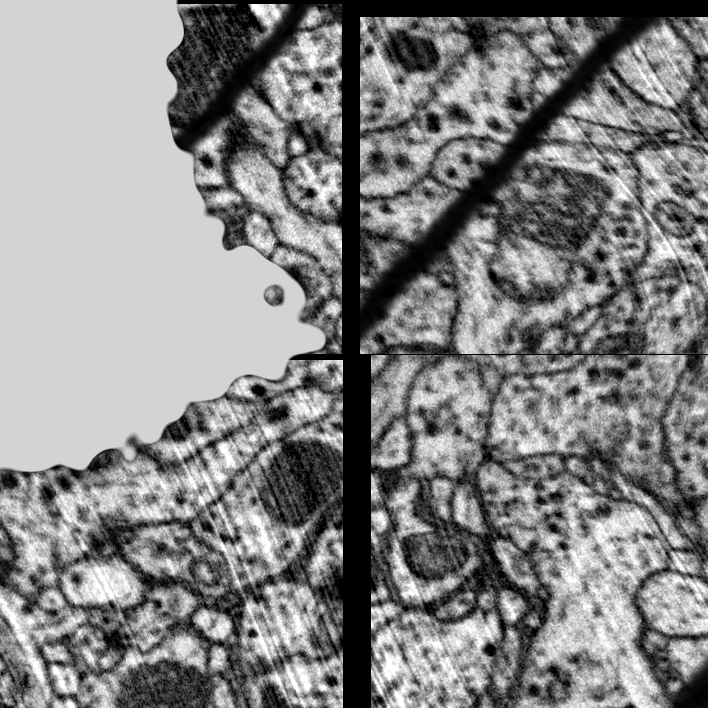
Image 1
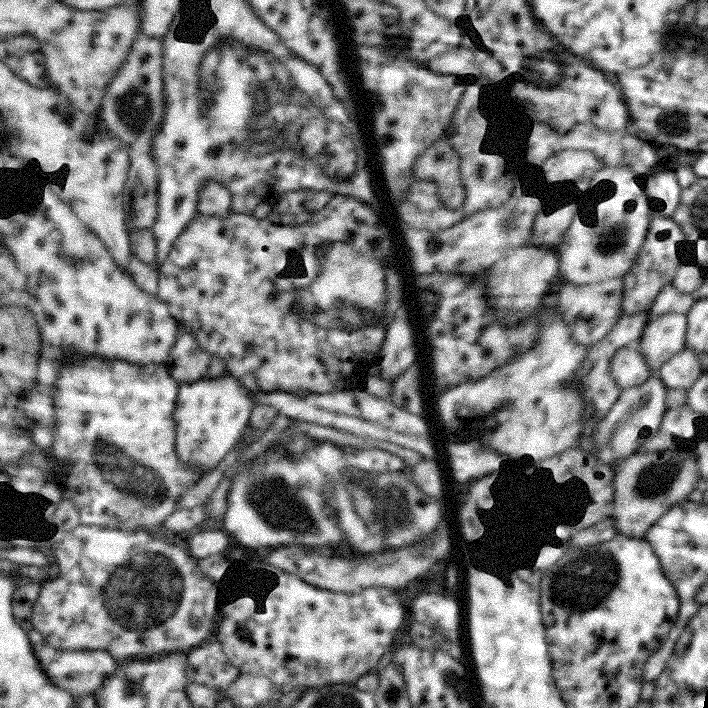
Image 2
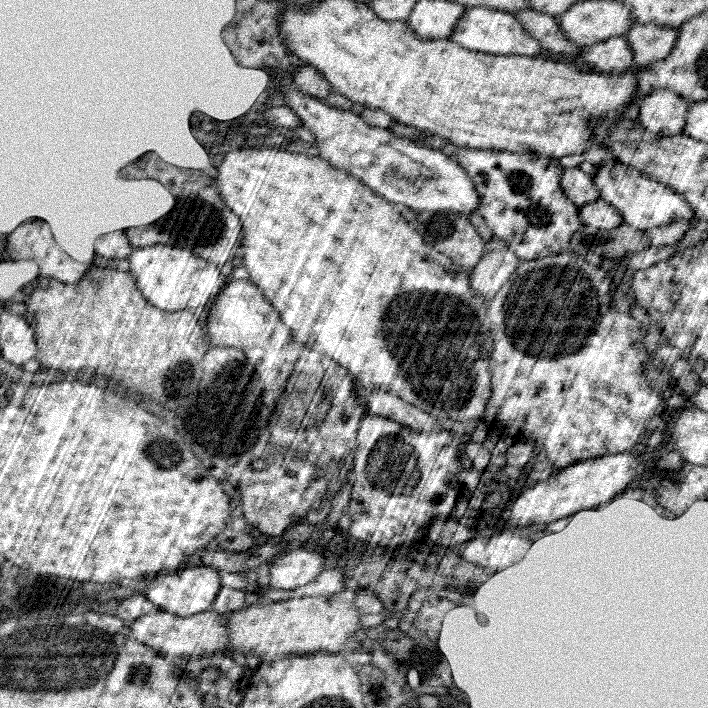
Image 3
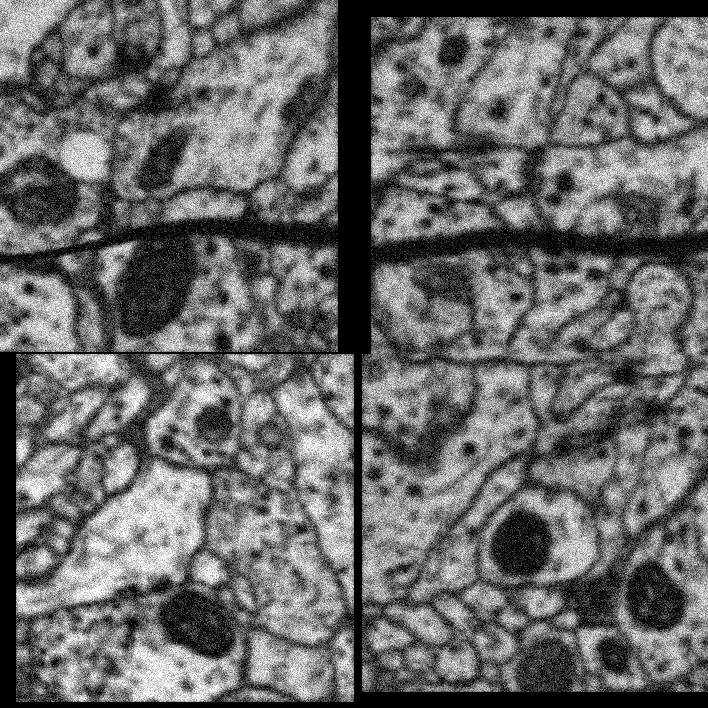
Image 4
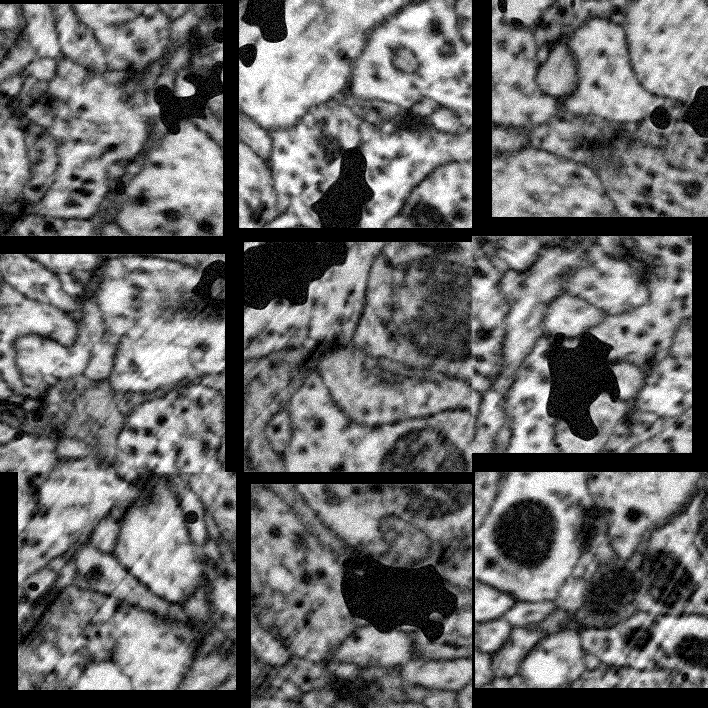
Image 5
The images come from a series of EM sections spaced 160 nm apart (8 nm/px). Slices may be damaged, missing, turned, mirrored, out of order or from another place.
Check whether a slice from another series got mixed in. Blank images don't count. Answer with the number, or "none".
3

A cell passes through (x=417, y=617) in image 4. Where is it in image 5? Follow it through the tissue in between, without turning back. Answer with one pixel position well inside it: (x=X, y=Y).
(x=371, y=646)

